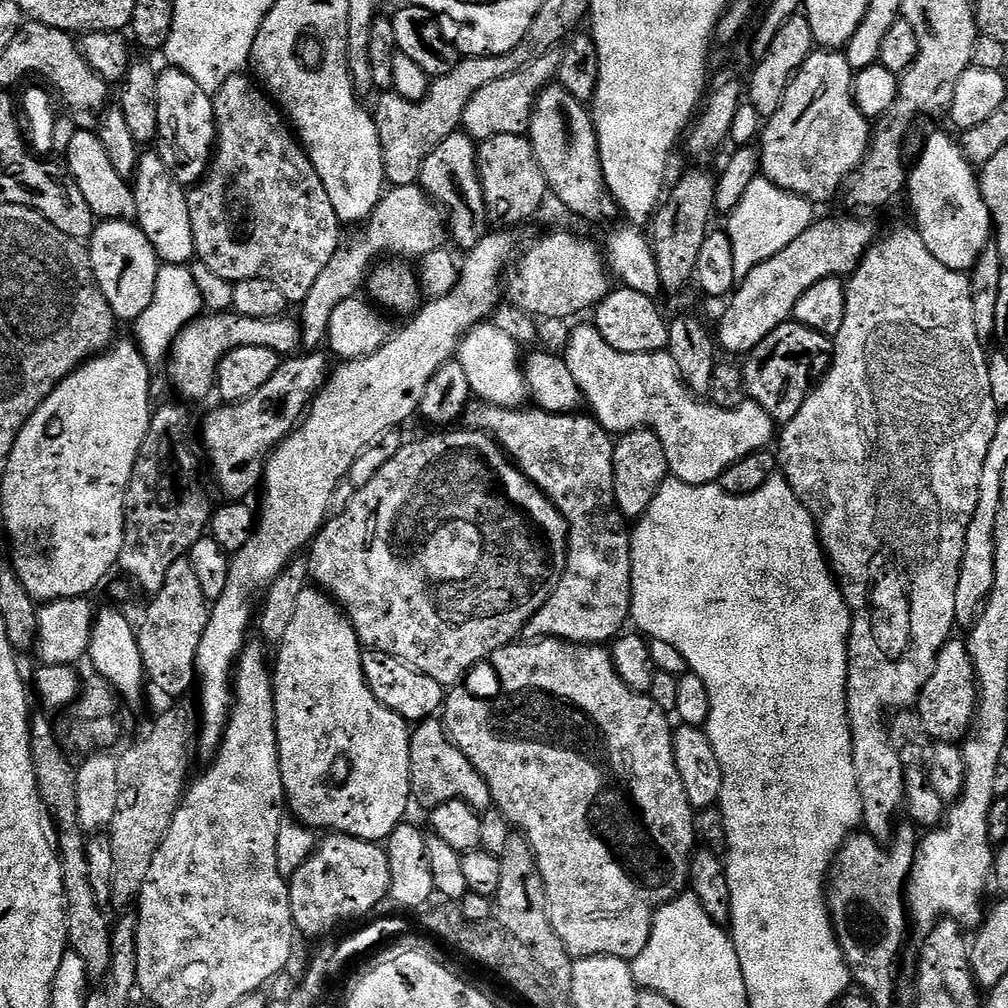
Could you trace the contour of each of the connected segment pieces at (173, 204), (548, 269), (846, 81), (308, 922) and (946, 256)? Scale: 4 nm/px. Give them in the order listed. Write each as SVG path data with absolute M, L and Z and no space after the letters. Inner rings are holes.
M148 150L141 155L136 175L131 181L136 207L135 223L146 234L150 246L154 246L157 260L165 264L191 265L196 260L194 230L190 230L190 210L188 192L179 184L167 159L159 151ZM152 151L152 152L148 152Z
M568 232L550 233L518 260L506 276L507 299L512 299L511 307L521 308L541 321L568 320L579 312L591 313L614 288L605 253Z
M814 50L790 82L782 98L782 106L767 117L764 133L760 136L760 170L763 179L774 182L782 190L792 192L803 200L819 206L836 195L860 170L870 147L869 117L862 114L854 95L854 70L847 55L840 50Z
M339 834L325 837L288 880L290 910L301 937L324 936L347 920L370 915L383 900L389 899L390 862L379 843Z
M936 132L924 144L920 152L920 161L911 165L908 182L906 185L906 197L912 203L912 216L914 227L919 232L922 242L926 242L926 250L938 259L947 269L955 272L967 273L977 262L984 248L989 247L994 236L992 212L986 206L986 202L980 193L980 181L973 165L969 164L961 150L959 143L952 140L944 132Z

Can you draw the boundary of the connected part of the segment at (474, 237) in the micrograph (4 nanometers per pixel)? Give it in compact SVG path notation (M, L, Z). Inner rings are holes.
M457 130L454 134L450 134L450 138L446 138L446 142L439 144L428 155L418 181L419 186L432 200L441 209L446 210L450 217L451 239L456 239L456 244L461 250L478 246L478 242L482 242L482 238L490 231L486 198L480 181L480 165L476 162L477 151L477 141L473 140L467 132ZM450 215L452 215L452 220Z

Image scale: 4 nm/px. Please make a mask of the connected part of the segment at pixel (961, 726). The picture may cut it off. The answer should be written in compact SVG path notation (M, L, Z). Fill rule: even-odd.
M953 638L944 645L936 659L936 669L926 682L918 701L918 720L936 742L960 742L967 737L978 709L976 671L968 656L968 646L963 639Z

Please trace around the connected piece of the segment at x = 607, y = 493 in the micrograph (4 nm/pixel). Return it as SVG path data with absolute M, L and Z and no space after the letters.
M473 402L468 405L462 417L463 423L469 429L477 432L487 432L501 449L506 453L509 460L515 467L519 468L549 500L555 504L568 523L568 561L566 562L566 570L562 574L562 582L558 582L558 586L554 590L554 594L550 594L550 598L542 605L536 613L532 615L532 619L528 621L522 633L525 641L529 640L567 640L569 644L598 644L607 645L609 642L615 641L617 637L625 631L624 623L629 623L630 617L634 612L634 569L632 567L632 537L630 535L629 525L626 523L624 515L620 513L620 508L616 504L616 490L614 488L614 450L616 449L613 437L605 431L595 417L581 413L550 413L544 409L530 408L527 410L513 410L511 408L499 408L496 405L490 405L483 402Z

